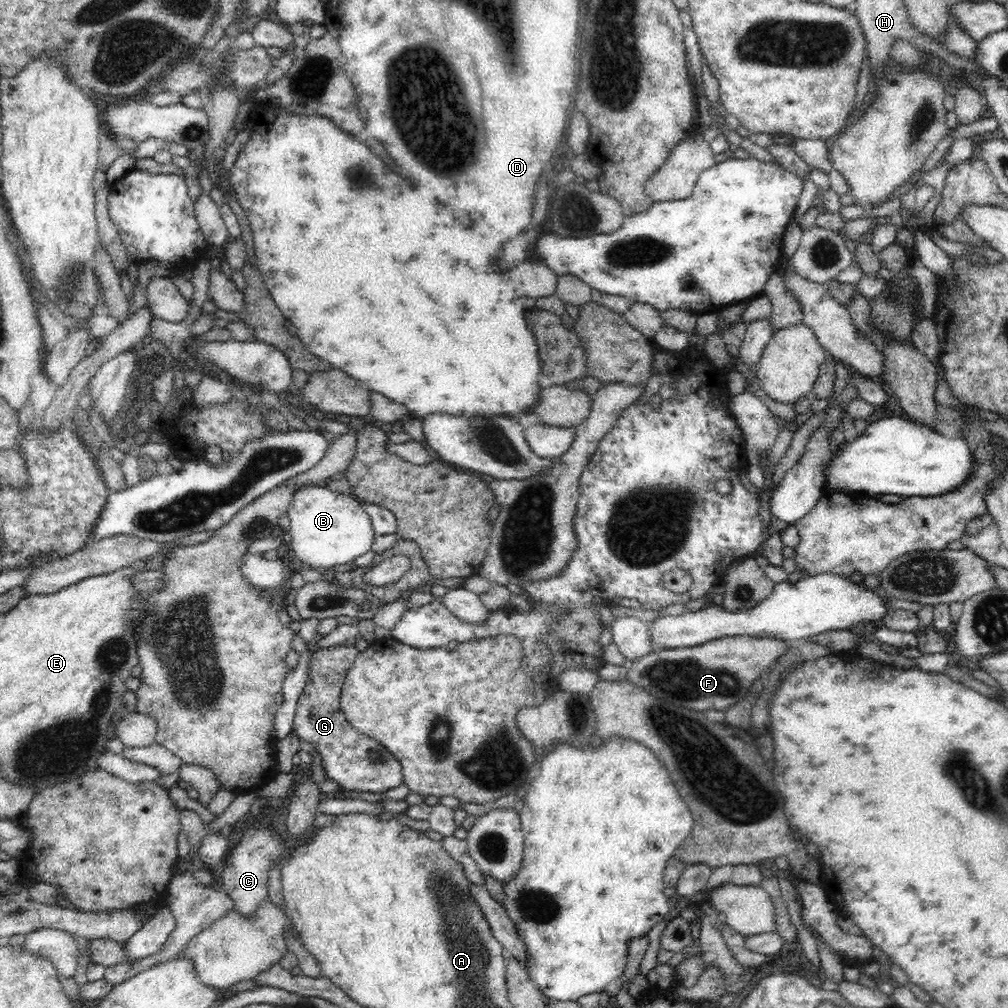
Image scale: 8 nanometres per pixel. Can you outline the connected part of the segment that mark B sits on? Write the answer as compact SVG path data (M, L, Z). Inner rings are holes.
M310 485L296 489L287 512L290 519L291 547L304 564L314 568L348 564L371 550L375 532L360 502L328 487Z

